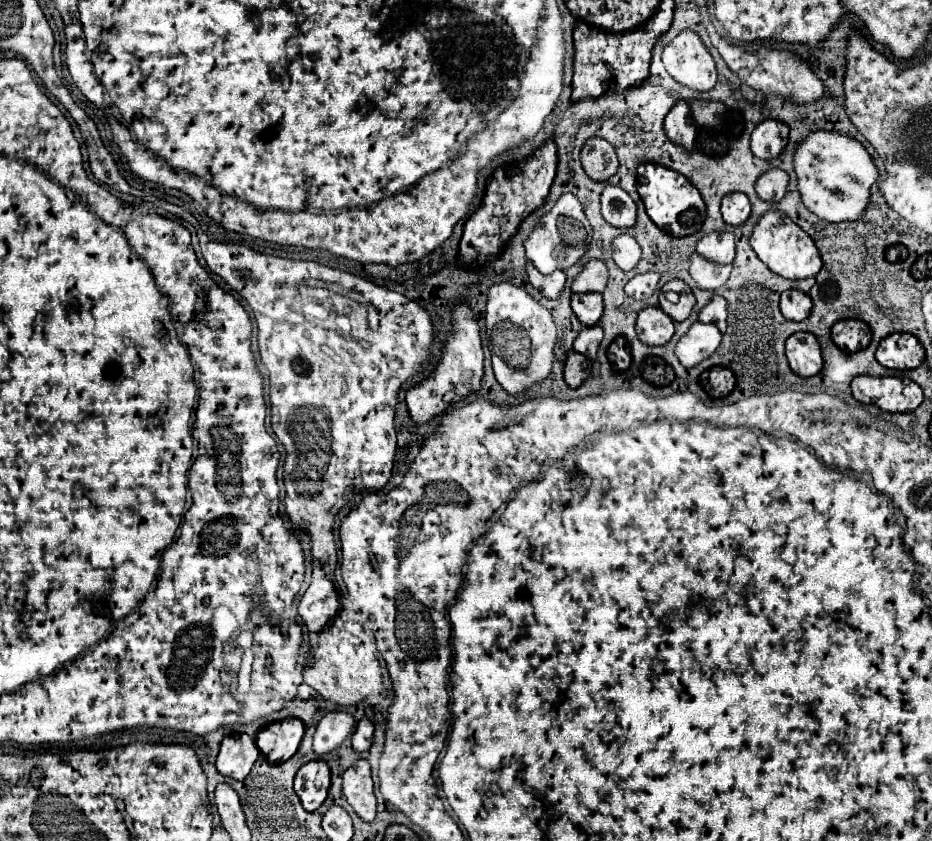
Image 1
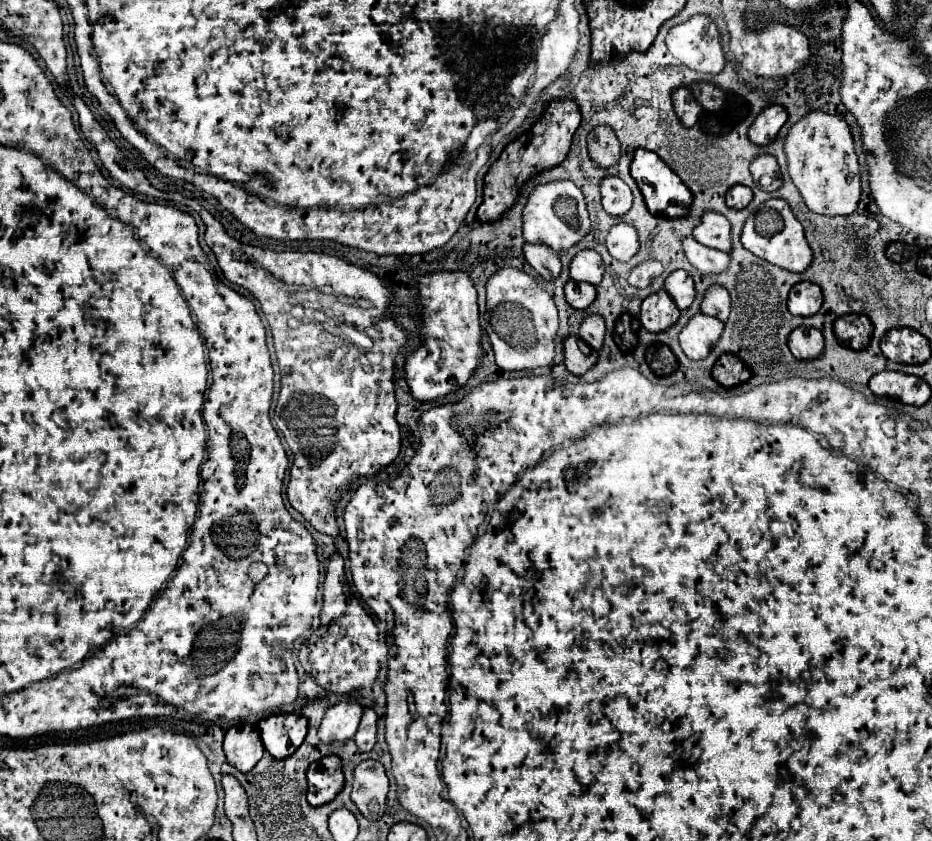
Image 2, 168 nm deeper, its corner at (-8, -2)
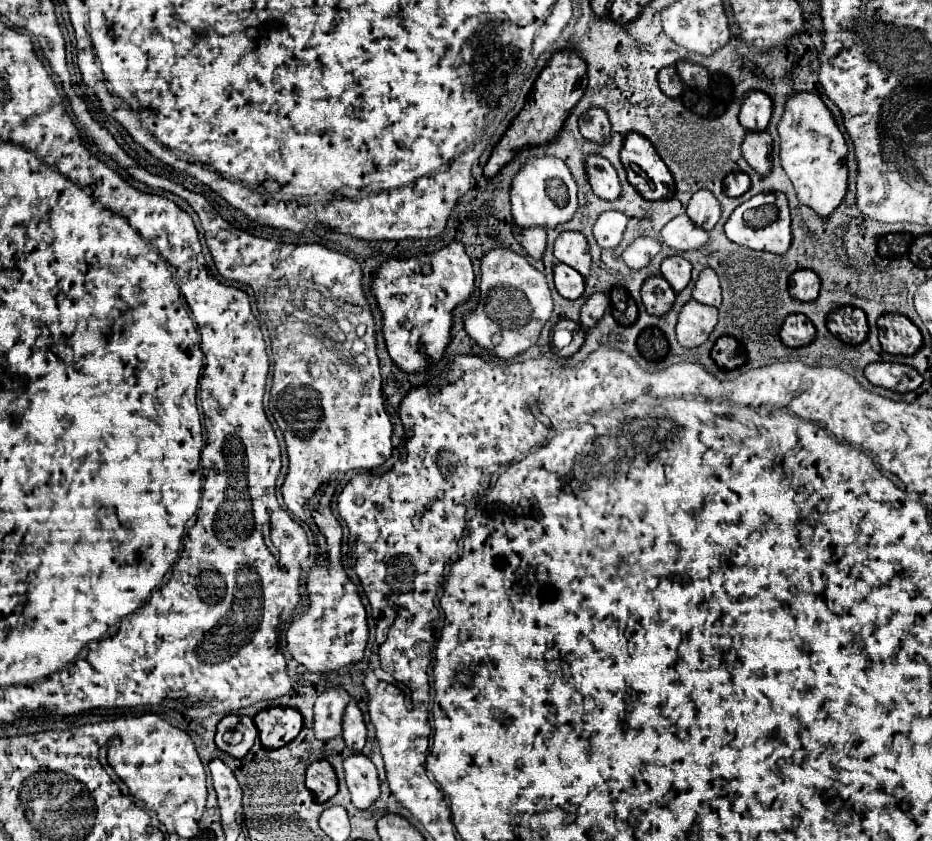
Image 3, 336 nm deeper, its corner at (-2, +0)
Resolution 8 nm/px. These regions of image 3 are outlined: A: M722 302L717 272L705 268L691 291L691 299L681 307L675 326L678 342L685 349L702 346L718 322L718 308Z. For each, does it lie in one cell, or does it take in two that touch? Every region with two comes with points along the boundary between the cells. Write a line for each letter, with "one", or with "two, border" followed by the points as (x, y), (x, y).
A: two, border (691, 299), (693, 298), (700, 303), (712, 305), (716, 309)

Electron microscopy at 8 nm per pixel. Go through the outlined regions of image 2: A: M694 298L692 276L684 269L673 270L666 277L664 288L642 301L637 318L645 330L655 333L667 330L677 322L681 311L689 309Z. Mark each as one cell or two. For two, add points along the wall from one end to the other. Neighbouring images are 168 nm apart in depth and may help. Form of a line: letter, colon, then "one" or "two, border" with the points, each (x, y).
A: two, border (664, 287), (667, 294), (681, 310)

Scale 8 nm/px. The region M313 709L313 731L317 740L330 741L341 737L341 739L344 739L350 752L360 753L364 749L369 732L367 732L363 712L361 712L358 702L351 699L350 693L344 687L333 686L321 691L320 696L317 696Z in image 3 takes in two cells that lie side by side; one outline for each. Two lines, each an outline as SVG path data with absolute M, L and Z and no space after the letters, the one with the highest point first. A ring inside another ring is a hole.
M328 687L321 691L314 703L313 731L317 740L330 741L343 734L343 712L351 702L344 687Z
M351 699L345 712L343 712L342 727L343 734L341 734L341 739L344 739L349 751L360 753L365 747L369 732L367 732L363 712L361 712L358 702L354 699Z

